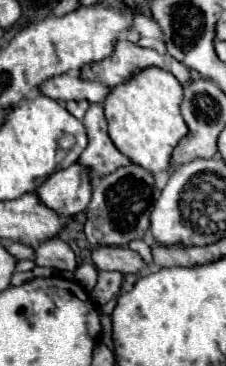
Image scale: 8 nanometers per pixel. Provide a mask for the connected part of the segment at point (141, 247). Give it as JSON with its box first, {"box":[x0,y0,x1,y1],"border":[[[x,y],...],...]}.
{"box":[130,242,154,264],"border":[[[132,242],[130,248],[132,248],[134,252],[138,252],[140,258],[142,258],[146,264],[152,264],[152,262],[154,262],[154,260],[152,260],[152,248],[150,248],[146,242]]]}

